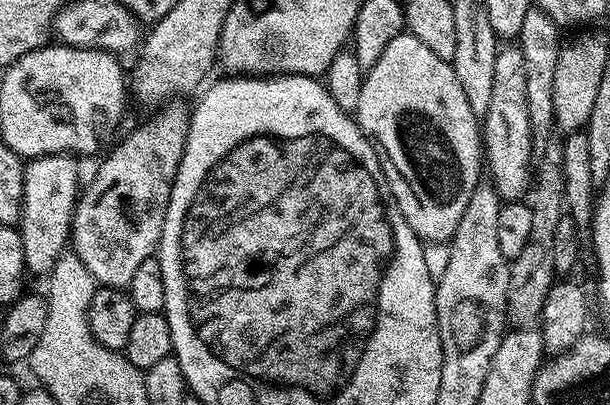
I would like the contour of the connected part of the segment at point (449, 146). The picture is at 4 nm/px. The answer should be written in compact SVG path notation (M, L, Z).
M408 33L395 37L395 41L391 41L391 45L383 49L383 57L379 57L379 61L375 61L373 68L366 74L363 93L359 93L355 118L379 157L379 165L387 177L387 185L395 197L395 205L399 205L399 213L403 213L407 225L411 225L414 233L426 244L448 243L453 238L455 229L459 229L459 221L467 210L467 201L471 201L471 193L475 193L475 189L483 179L483 131L479 126L479 116L471 109L471 105L467 105L467 93L463 93L463 88L459 86L459 77L455 77L452 62L443 57L435 57L435 53L431 53L431 49L427 49L427 45L419 41L419 37Z

